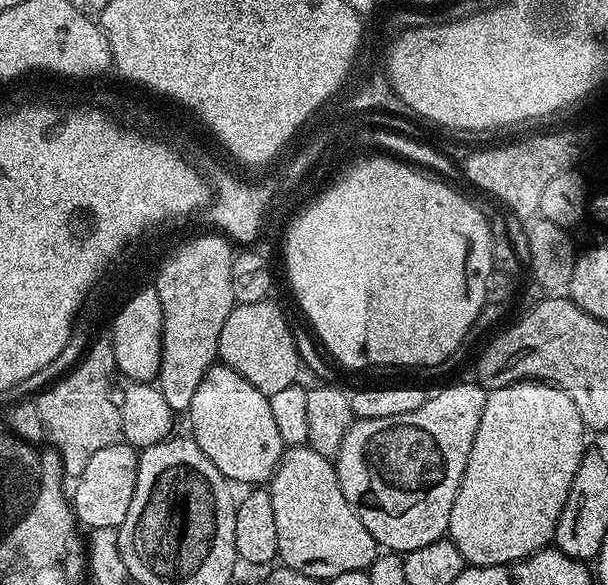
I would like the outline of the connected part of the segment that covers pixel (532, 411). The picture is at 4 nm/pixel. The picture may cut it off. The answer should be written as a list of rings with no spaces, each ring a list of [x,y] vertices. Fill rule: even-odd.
[[[525,381],[488,391],[486,409],[482,409],[482,421],[478,421],[478,433],[474,433],[474,445],[470,445],[470,457],[466,461],[460,488],[454,497],[454,509],[450,509],[447,538],[452,540],[458,553],[462,553],[465,564],[474,567],[493,567],[503,563],[516,563],[520,559],[529,559],[536,551],[544,550],[555,540],[558,517],[562,517],[562,509],[566,505],[570,485],[574,485],[574,473],[578,473],[578,465],[582,465],[586,454],[584,435],[586,436],[586,428],[578,405],[574,405],[574,401],[570,401],[570,397],[566,397],[566,393],[561,387],[553,387],[551,383]]]

